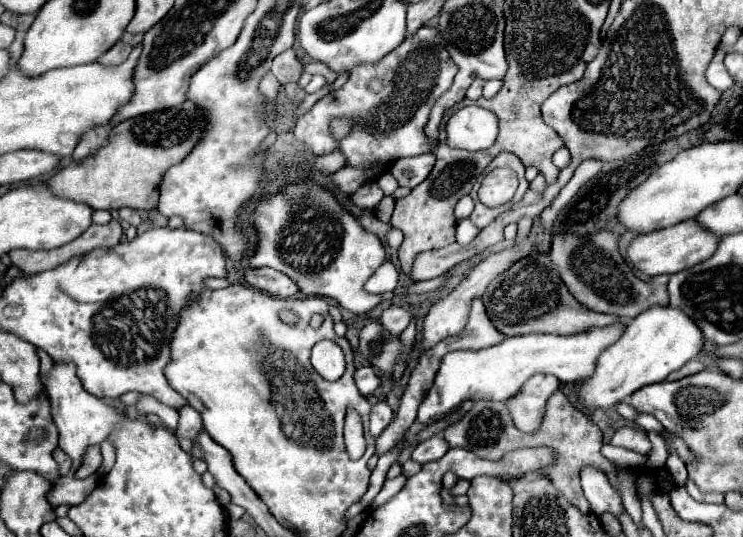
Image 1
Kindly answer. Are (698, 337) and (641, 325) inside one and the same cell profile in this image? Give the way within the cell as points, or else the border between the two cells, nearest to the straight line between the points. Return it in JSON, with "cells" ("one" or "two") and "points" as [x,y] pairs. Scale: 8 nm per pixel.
{"cells":"one","points":[[671,321]]}

